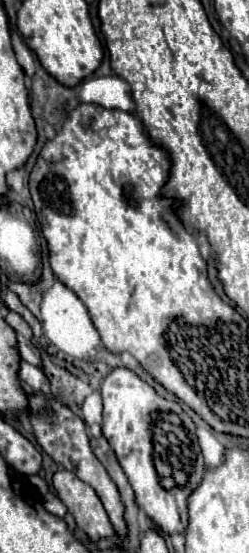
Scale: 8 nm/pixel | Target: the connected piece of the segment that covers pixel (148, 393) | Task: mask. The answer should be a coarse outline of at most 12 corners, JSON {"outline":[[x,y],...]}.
{"outline":[[133,371],[101,383],[103,435],[139,509],[185,533],[189,493],[205,475],[199,445],[165,477],[153,465],[157,411],[181,413]]}

